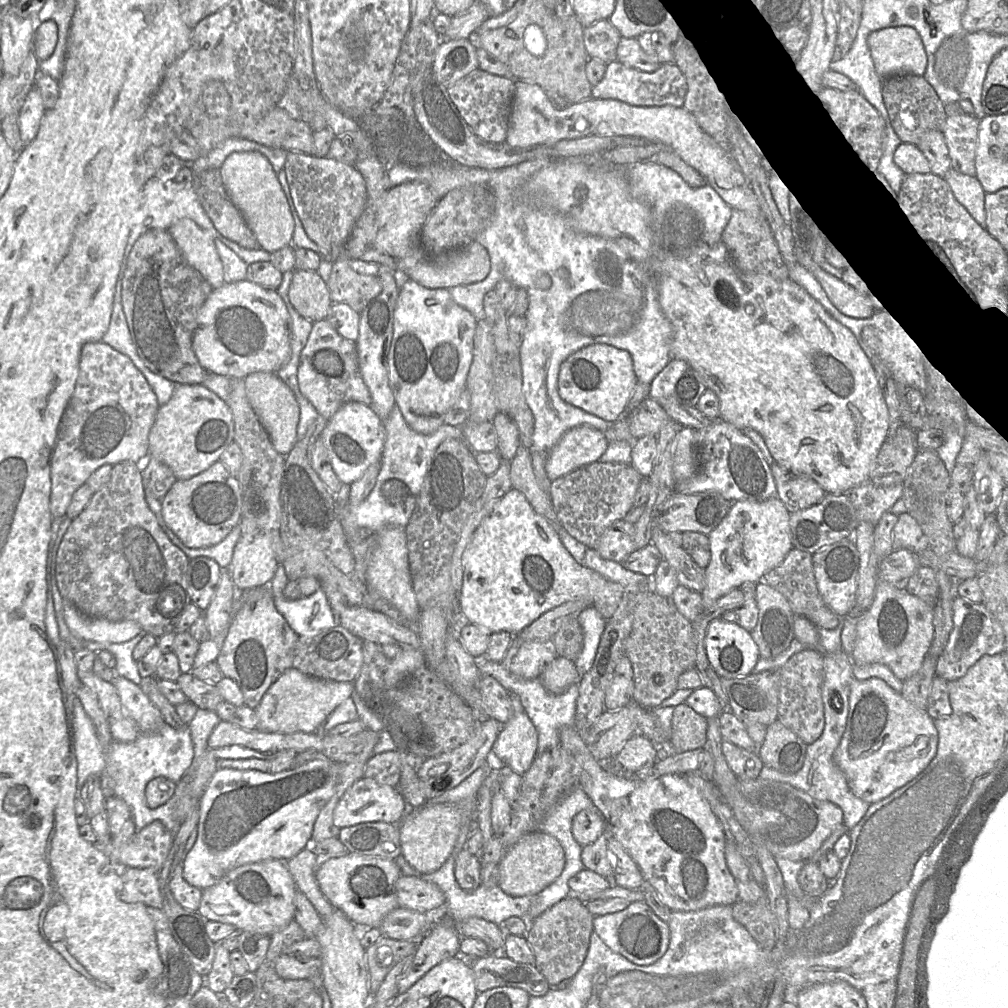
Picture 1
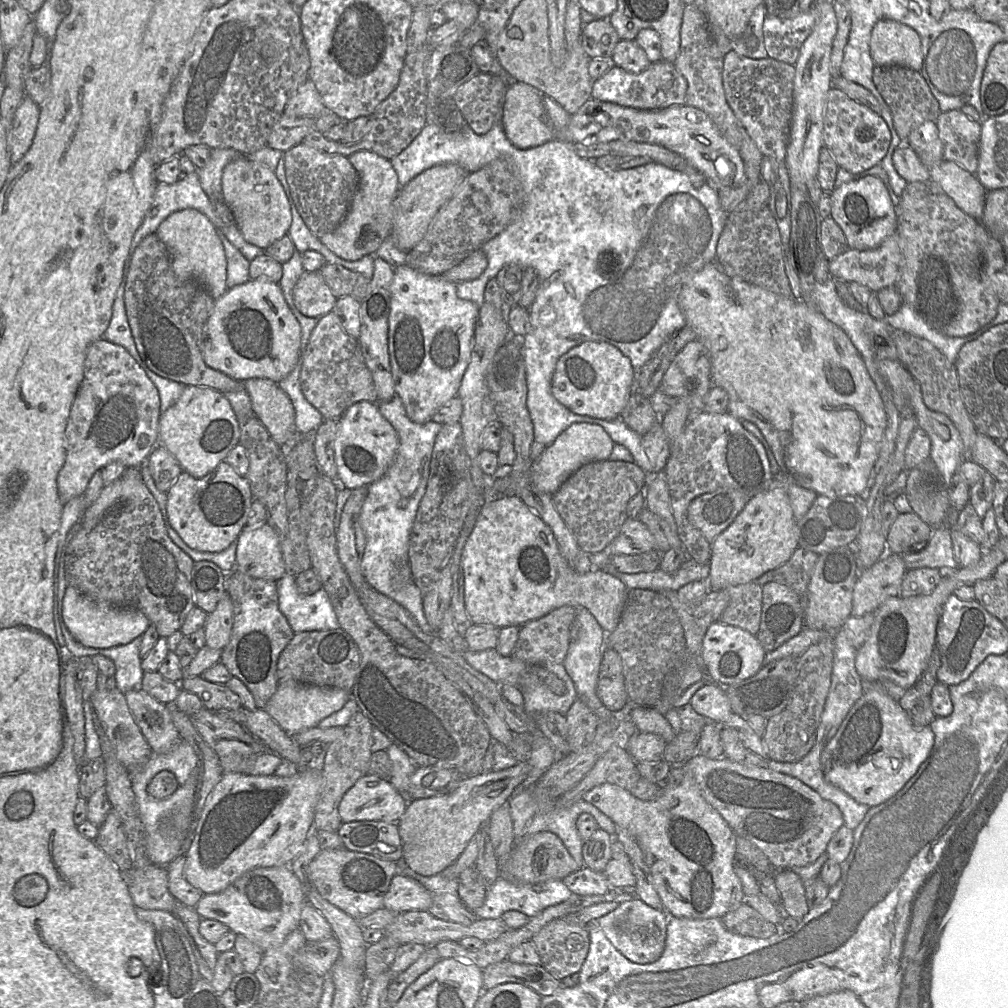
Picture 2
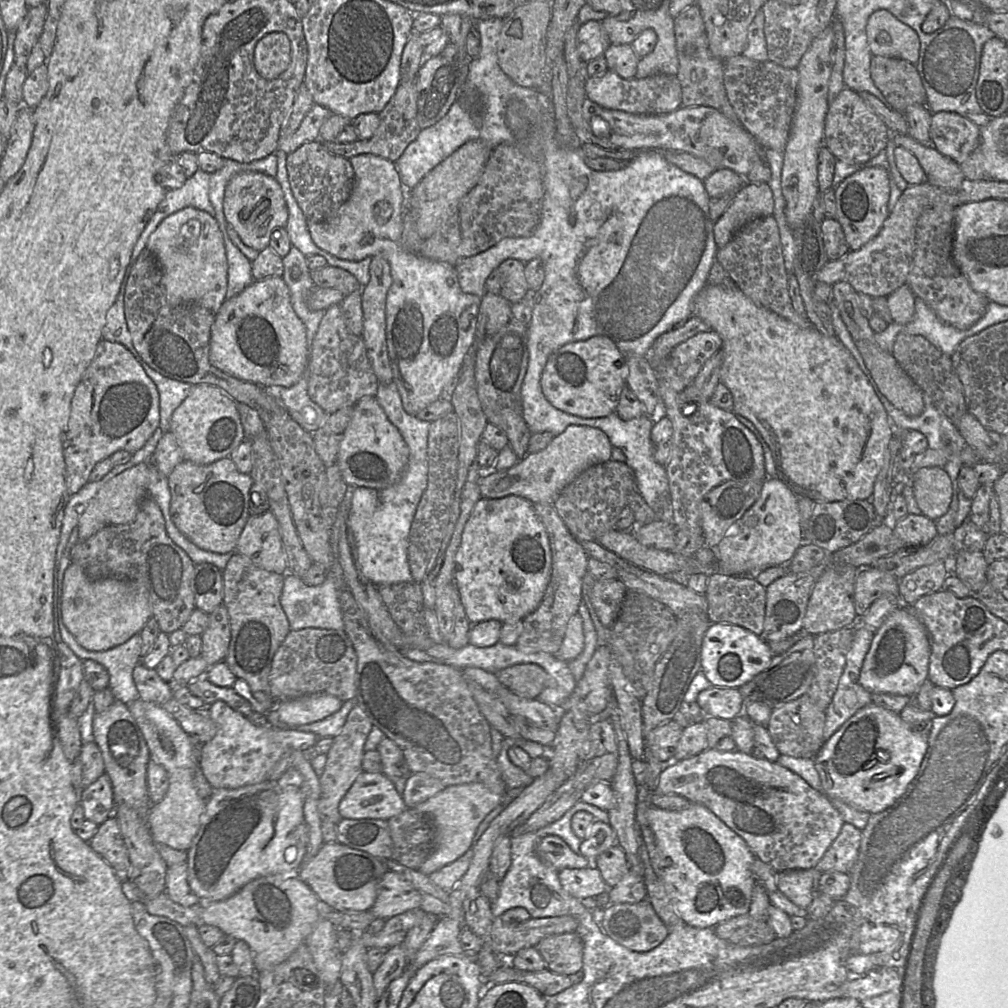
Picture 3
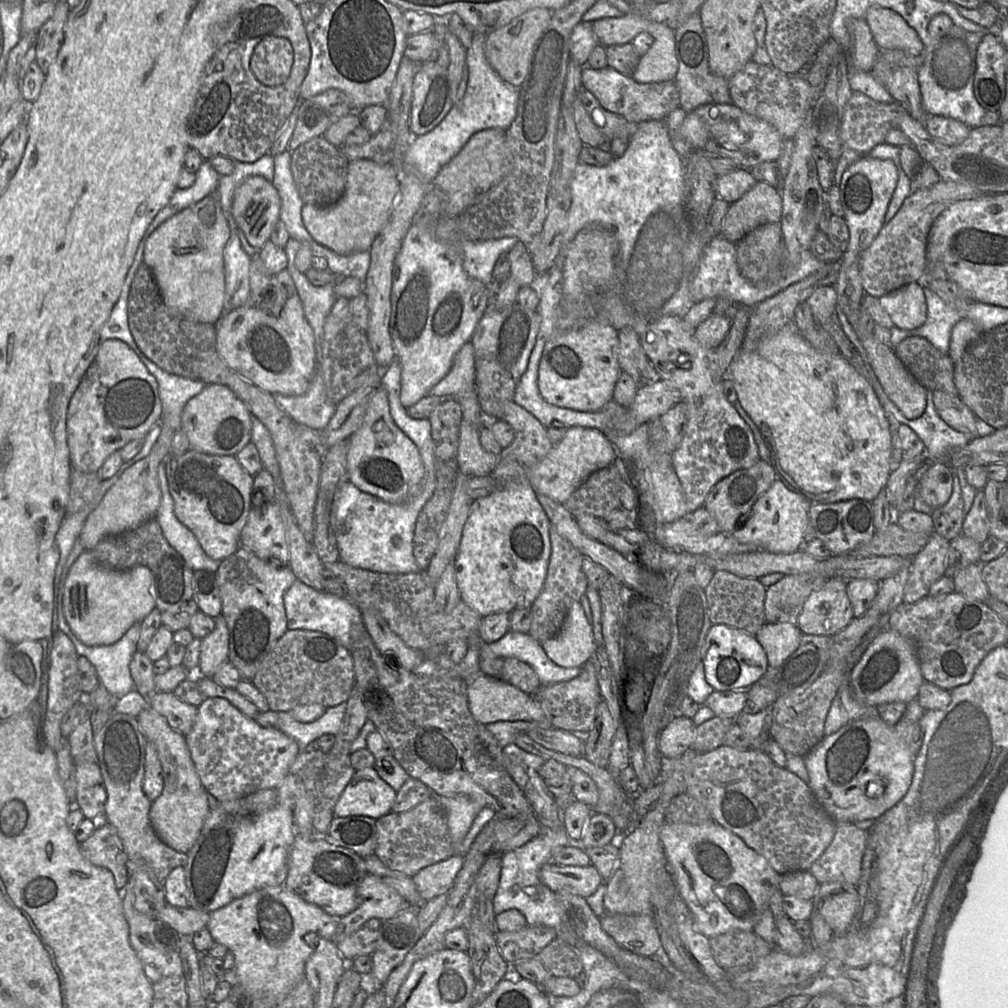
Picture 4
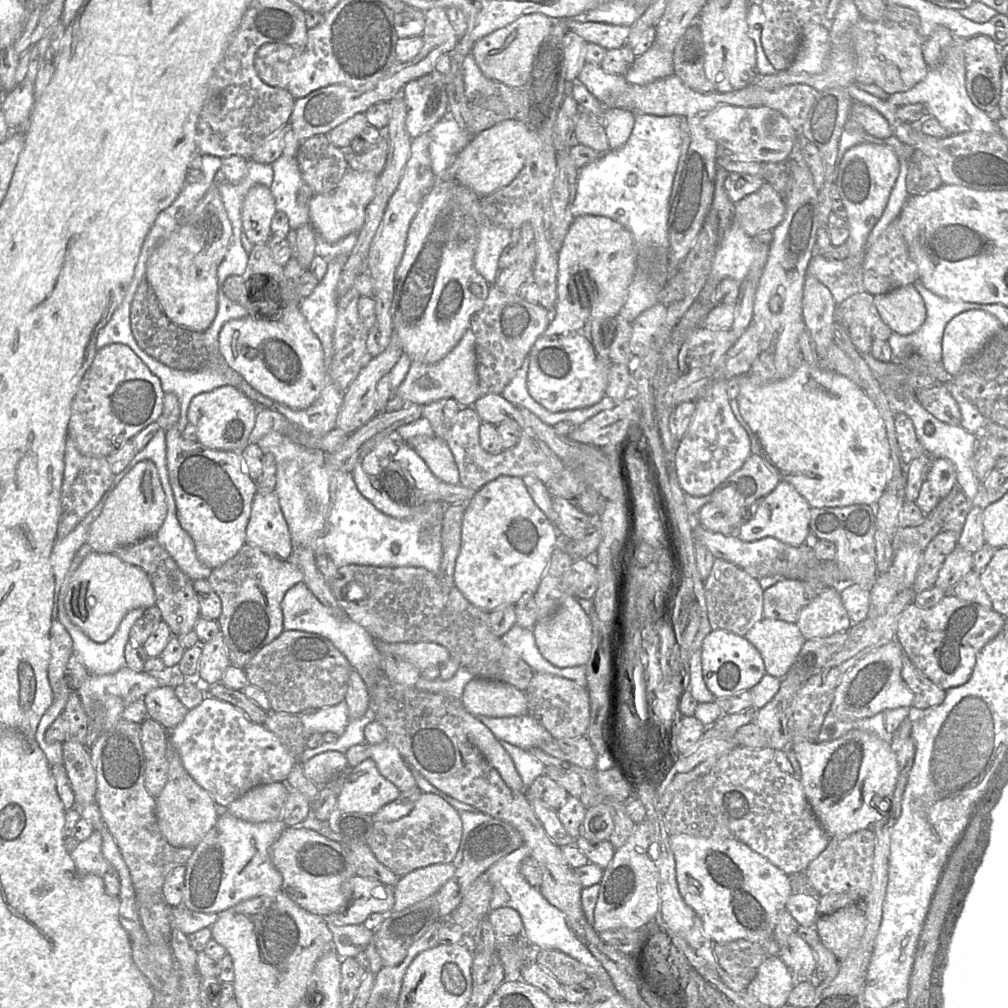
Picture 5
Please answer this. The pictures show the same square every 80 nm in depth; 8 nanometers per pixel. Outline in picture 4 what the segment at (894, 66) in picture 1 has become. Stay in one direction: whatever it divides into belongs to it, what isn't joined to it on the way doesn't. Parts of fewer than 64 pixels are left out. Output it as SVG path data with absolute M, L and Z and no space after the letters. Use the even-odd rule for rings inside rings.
M872 5L865 20L879 49L900 49L922 56L924 45L917 32L893 10Z

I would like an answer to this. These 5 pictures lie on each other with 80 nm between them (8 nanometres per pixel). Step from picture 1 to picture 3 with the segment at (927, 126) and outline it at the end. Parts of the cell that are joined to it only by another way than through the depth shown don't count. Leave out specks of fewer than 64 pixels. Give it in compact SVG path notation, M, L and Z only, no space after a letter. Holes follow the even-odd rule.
M873 55L871 77L892 109L904 114L912 105L926 105L926 92L916 65L900 58Z

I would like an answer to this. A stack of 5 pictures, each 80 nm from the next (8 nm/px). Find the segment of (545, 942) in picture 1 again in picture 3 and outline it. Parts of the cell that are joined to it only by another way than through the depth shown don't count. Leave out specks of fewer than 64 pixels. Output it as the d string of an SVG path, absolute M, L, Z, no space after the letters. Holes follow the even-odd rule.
M575 931L548 936L535 948L553 973L568 976L582 968L583 942Z

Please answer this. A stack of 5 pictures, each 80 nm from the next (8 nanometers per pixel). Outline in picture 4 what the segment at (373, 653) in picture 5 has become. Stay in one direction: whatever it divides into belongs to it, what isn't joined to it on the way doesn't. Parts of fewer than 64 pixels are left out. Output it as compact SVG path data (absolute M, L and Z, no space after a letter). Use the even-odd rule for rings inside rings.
M298 578L284 594L288 630L302 629L324 632L337 639L351 653L353 626L363 623L361 610L345 596L316 590Z

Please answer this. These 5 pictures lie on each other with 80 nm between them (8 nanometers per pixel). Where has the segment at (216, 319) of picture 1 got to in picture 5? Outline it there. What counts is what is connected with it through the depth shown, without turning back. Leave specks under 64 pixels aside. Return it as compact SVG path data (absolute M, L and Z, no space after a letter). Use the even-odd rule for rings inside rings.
M295 256L284 266L286 278L295 286L295 299L288 301L278 321L247 316L226 322L220 330L219 353L227 366L240 374L262 395L292 409L306 409L325 385L326 362L321 343L301 312L296 294L297 279L304 272Z

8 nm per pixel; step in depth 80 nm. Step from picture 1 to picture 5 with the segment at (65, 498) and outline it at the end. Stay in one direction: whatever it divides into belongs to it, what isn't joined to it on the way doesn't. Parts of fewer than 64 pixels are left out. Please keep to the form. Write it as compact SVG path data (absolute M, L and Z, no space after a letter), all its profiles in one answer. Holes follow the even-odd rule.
M109 344L97 351L79 385L67 434L82 455L107 457L159 419L164 395L159 379L128 346Z

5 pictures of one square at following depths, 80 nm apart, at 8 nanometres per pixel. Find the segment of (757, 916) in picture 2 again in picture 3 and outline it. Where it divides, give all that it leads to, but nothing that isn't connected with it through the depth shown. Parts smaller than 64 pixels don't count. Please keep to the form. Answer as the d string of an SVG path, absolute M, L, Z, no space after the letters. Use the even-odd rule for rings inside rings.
M749 913L730 918L714 928L719 938L739 946L760 946L776 938L766 920L756 920Z

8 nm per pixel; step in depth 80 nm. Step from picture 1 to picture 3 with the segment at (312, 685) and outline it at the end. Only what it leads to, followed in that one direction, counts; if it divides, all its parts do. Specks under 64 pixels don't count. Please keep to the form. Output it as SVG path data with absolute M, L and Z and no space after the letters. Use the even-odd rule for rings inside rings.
M318 693L278 702L273 710L279 721L294 727L322 720L338 711L342 704L334 695Z

